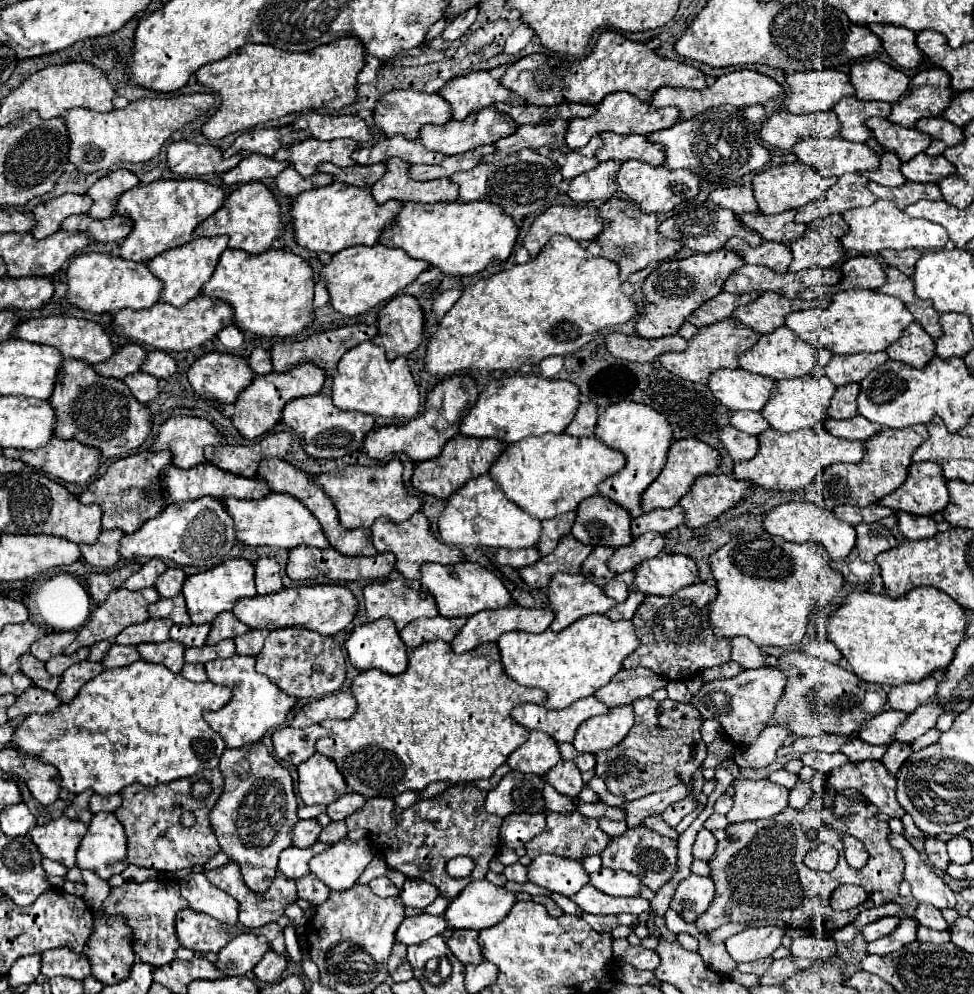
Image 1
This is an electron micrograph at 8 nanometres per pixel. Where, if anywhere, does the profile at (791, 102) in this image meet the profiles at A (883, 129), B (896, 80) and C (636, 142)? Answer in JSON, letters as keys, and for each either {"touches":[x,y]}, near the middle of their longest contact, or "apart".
{"A":"apart","B":{"touches":[850,82]},"C":"apart"}

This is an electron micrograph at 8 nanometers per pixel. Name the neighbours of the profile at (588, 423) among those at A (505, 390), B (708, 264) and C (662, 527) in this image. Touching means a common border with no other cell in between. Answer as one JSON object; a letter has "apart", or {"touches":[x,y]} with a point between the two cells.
{"A":{"touches":[572,418]},"B":"apart","C":"apart"}

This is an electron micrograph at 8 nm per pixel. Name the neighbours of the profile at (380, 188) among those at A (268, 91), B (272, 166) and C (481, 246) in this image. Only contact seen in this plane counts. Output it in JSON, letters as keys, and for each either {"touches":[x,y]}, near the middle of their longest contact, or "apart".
{"A":"apart","B":"apart","C":{"touches":[430,202]}}

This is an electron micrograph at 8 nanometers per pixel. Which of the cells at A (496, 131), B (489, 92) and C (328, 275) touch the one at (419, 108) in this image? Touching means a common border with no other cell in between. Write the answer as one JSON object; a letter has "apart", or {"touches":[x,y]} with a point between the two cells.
{"A":{"touches":[431,123]},"B":{"touches":[447,102]},"C":"apart"}

